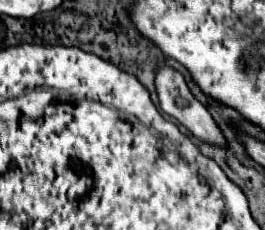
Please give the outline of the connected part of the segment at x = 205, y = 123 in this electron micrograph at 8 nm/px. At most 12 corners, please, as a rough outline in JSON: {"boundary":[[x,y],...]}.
{"boundary":[[155,72],[159,106],[197,138],[225,146],[207,108],[185,78]]}

